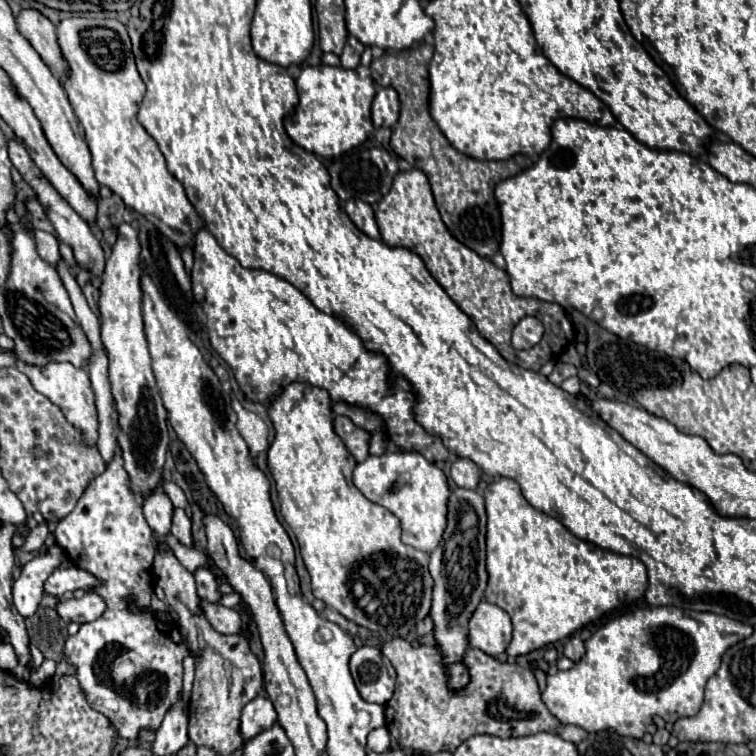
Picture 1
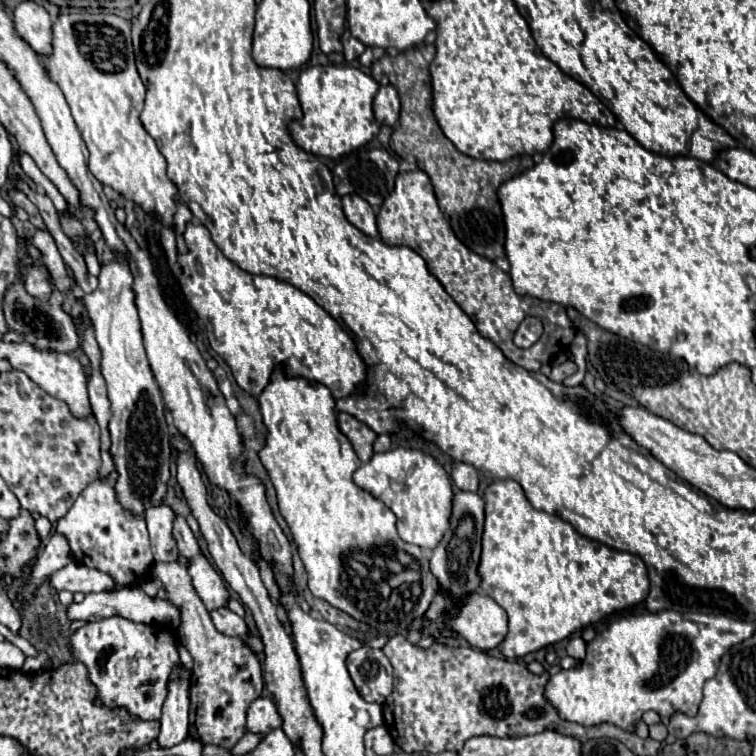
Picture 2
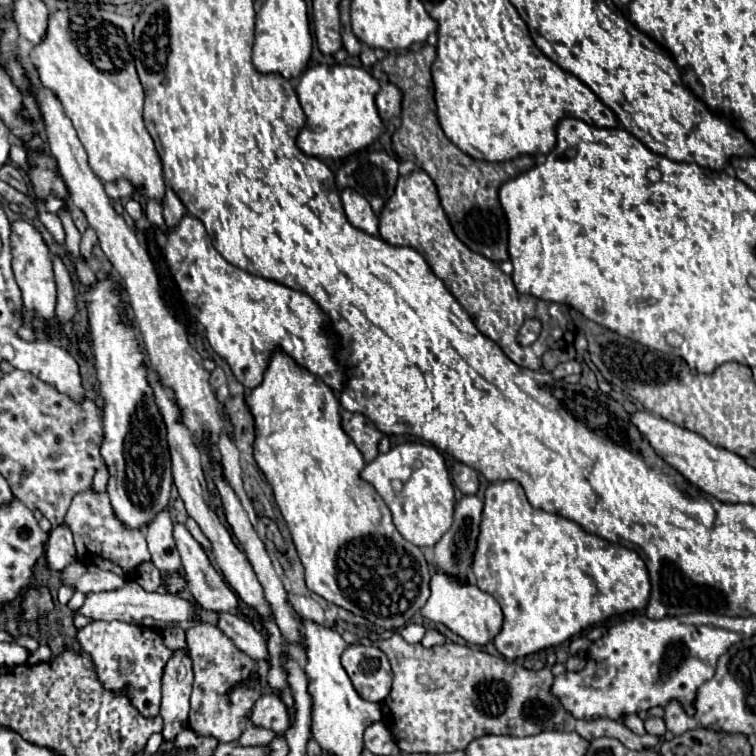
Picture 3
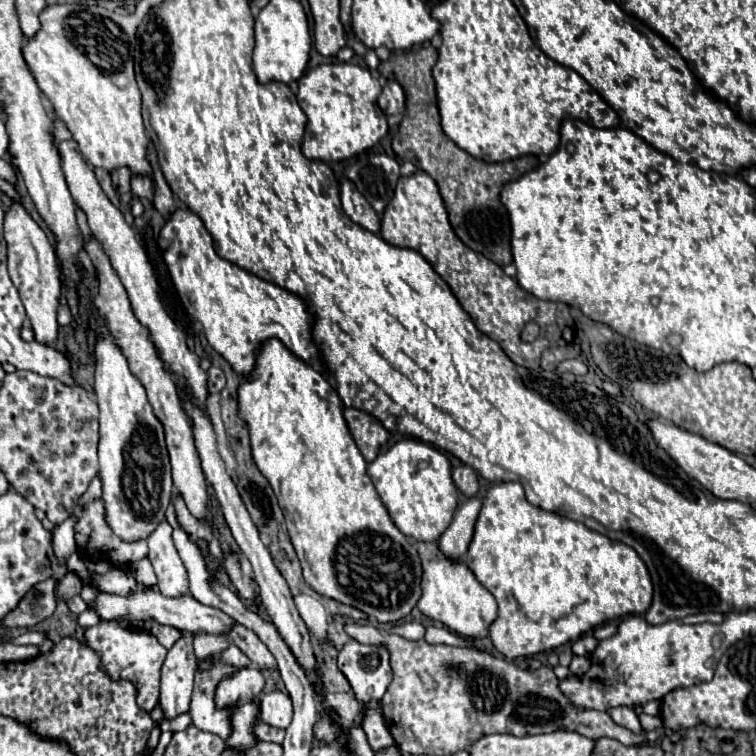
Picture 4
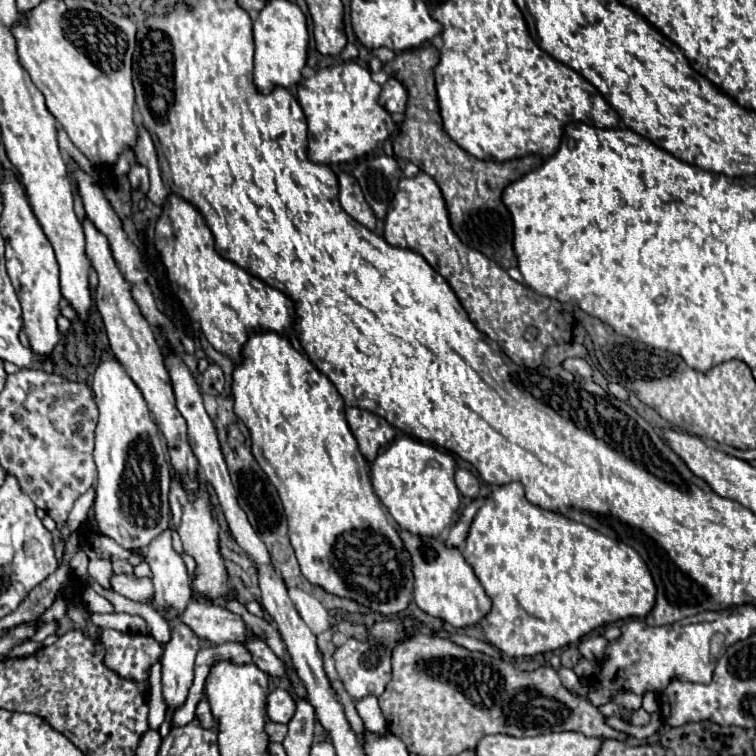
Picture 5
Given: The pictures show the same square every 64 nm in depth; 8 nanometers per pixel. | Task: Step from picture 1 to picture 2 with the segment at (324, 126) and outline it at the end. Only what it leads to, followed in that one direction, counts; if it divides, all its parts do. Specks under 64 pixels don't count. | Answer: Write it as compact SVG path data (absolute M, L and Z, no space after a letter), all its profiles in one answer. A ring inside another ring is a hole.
M350 64L304 68L296 90L304 118L300 122L292 122L290 132L302 150L322 158L338 158L368 144L378 134L380 126L372 112L372 100L378 92L378 84L360 68Z

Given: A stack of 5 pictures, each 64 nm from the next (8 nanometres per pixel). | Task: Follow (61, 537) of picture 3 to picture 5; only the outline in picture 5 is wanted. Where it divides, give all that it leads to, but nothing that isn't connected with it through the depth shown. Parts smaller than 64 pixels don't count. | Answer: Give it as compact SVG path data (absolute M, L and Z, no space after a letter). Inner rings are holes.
M90 488L86 494L82 494L82 496L76 500L76 504L74 504L70 516L68 516L66 528L62 530L62 538L64 538L64 540L66 540L74 530L78 530L78 526L86 520L88 512L90 512L90 508L92 508L92 500L94 500L94 488Z

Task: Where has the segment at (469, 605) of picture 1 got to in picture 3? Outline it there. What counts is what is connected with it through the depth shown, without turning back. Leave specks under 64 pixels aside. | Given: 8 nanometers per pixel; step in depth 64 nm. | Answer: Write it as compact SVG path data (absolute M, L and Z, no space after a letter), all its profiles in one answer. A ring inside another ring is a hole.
M464 496L456 504L454 522L450 530L434 546L434 566L456 578L472 578L470 564L476 550L480 530L482 500L478 496Z

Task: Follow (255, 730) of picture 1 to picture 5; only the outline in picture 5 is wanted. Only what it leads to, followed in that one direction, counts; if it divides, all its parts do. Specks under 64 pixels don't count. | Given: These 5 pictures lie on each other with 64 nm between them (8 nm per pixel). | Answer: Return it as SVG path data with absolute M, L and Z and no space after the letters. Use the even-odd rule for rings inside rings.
M274 690L268 694L268 718L280 724L288 724L296 710L296 702L288 690Z

